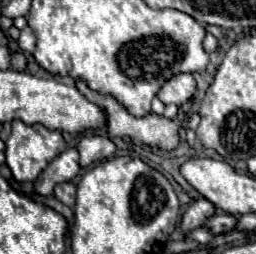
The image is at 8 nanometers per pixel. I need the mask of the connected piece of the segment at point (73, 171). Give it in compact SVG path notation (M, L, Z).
M67 148L63 154L59 154L51 164L39 174L35 182L35 192L41 196L51 196L55 184L69 182L79 172L79 152L77 148Z

